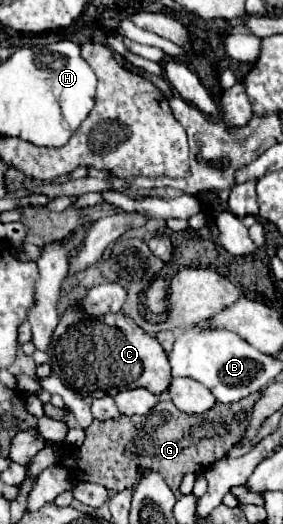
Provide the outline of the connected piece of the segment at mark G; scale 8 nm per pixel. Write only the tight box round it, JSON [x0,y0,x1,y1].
[29,391,261,491]

